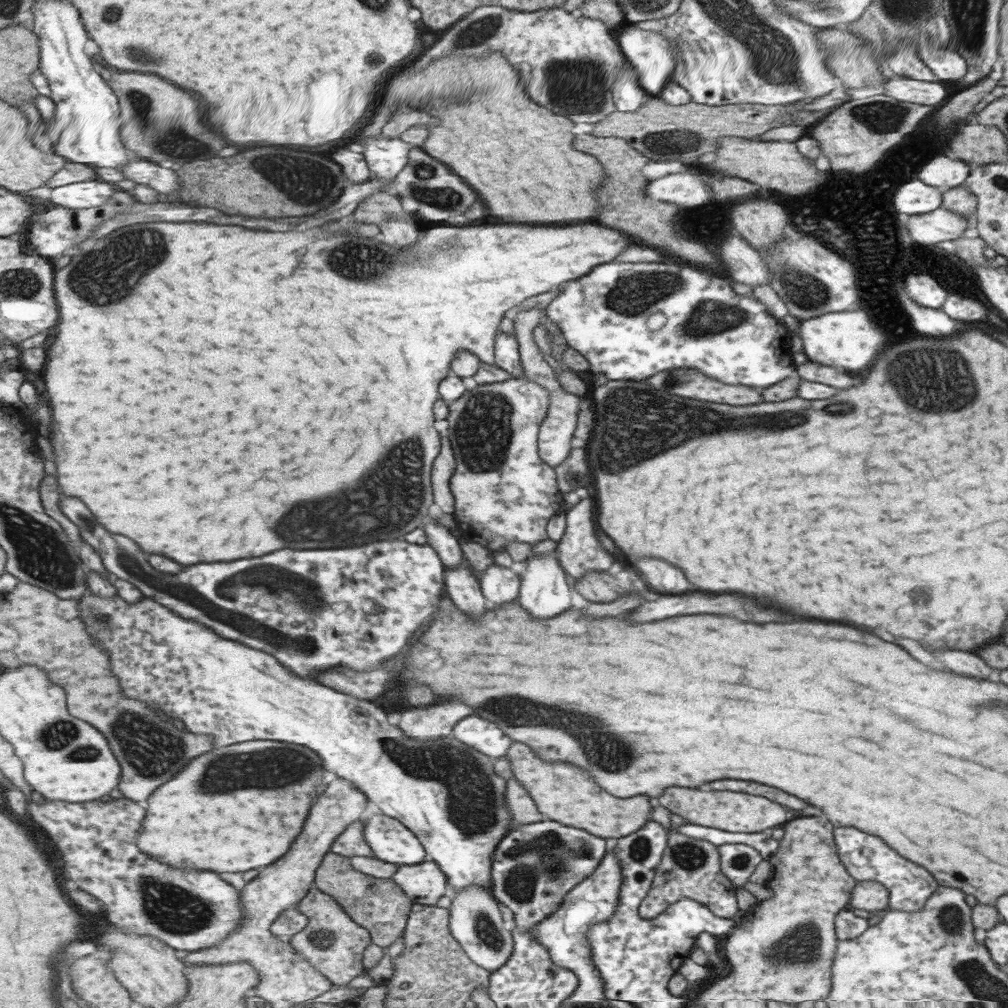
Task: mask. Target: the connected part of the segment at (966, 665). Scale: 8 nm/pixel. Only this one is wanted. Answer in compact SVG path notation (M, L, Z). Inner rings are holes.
M941 650L933 652L933 658L941 660L951 672L973 676L979 680L989 680L993 669L985 664L985 661L969 652L959 652L959 650Z

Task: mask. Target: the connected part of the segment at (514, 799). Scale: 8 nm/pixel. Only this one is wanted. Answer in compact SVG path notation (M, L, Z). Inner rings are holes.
M513 776L508 779L509 786L505 790L505 803L509 813L512 814L512 824L508 827L516 828L523 824L531 824L531 822L539 822L545 816L539 814L534 803L527 792L523 789Z

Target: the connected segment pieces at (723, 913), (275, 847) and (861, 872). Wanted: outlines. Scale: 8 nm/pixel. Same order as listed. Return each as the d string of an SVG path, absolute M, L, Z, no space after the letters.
M658 804L653 808L652 820L667 828L667 845L659 865L655 866L647 896L639 903L638 915L650 919L661 913L667 905L686 897L704 904L717 917L730 919L738 910L735 898L737 888L720 871L717 847L707 841L677 833L669 821L669 812Z
M251 740L231 747L217 747L193 760L177 780L163 784L149 797L145 831L137 839L140 848L165 864L185 870L209 872L247 872L277 862L291 842L301 834L305 818L320 794L324 761L317 752L277 740Z
M837 828L837 852L844 868L857 882L877 882L889 891L889 909L899 911L917 911L925 906L925 902L936 892L938 883L932 878L928 869L902 857L894 849L875 835L858 828Z

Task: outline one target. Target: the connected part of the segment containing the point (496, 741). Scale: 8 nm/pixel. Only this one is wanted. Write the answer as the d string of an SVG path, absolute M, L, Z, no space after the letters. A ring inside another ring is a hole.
M471 715L455 724L451 736L494 760L504 756L511 745L511 739L495 724Z

